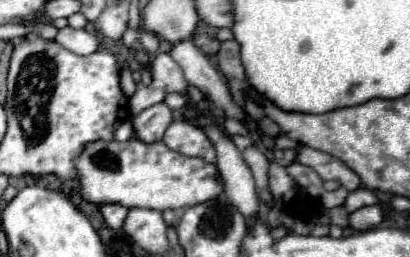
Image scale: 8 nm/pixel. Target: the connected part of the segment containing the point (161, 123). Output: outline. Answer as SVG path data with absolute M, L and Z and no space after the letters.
M156 103L148 109L144 109L140 115L134 117L134 131L136 137L144 143L160 141L168 125L174 121L172 111L164 103Z

